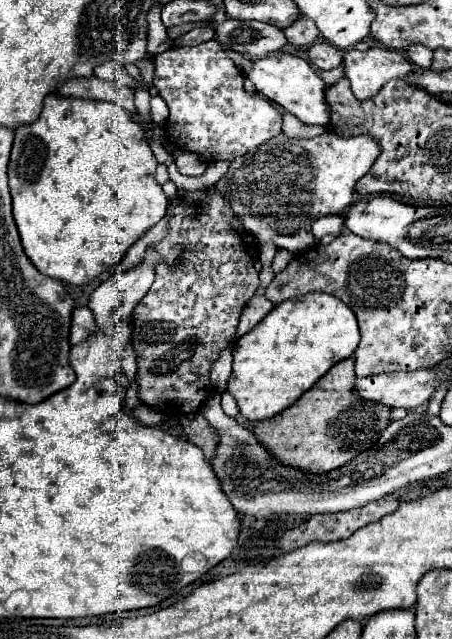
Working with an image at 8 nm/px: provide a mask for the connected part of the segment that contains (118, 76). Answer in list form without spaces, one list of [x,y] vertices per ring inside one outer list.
[[[108,61],[108,63],[102,63],[102,65],[96,65],[94,67],[94,75],[98,79],[108,79],[108,81],[116,81],[124,87],[132,87],[134,85],[134,79],[124,71],[124,65],[118,63],[118,61]]]

